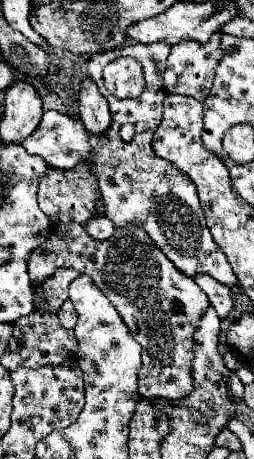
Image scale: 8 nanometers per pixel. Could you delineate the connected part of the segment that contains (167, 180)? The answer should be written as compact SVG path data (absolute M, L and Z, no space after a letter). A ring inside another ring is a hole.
M156 41L148 45L136 43L136 45L126 45L120 49L96 53L88 61L88 71L90 77L96 81L98 87L102 87L104 97L108 99L112 123L108 131L102 135L88 135L84 133L84 123L70 119L64 113L58 111L46 111L38 129L22 141L22 147L30 155L40 155L50 167L58 169L70 169L80 161L86 161L88 155L94 157L92 169L100 181L100 191L104 205L108 209L106 217L114 221L114 225L140 225L146 229L146 233L154 239L154 243L164 251L164 255L174 263L174 267L184 273L186 277L194 277L200 273L206 273L220 281L222 285L236 287L238 279L230 267L230 263L224 257L224 251L214 243L210 229L206 225L202 207L198 203L198 193L196 185L190 181L186 173L176 169L172 163L166 159L156 157L152 151L152 135L156 127L162 121L162 111L164 111L164 85L162 85L162 73L166 69L166 59L170 55L170 47L166 41ZM114 57L134 57L144 67L144 78L146 89L142 91L140 97L136 99L116 99L112 93L102 83L102 69L112 61ZM124 123L132 123L136 127L136 135L130 143L124 143L118 135L118 129Z

